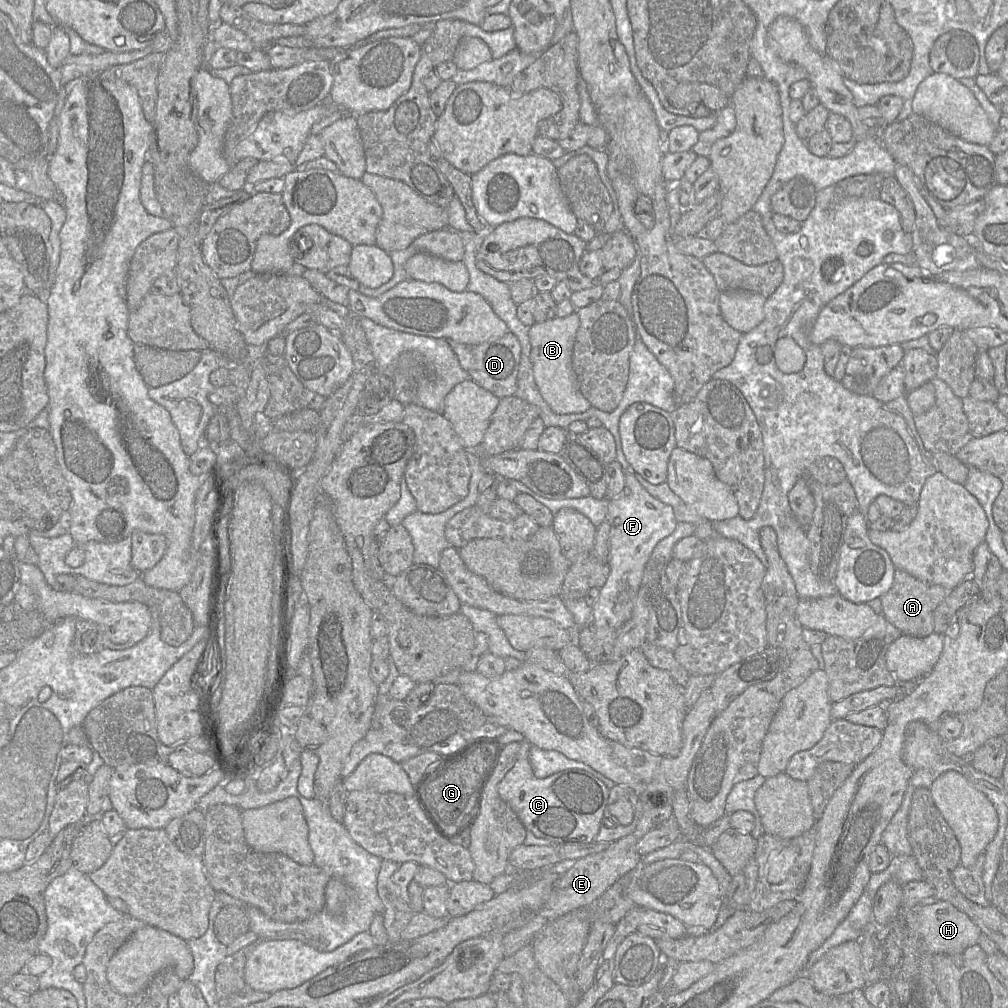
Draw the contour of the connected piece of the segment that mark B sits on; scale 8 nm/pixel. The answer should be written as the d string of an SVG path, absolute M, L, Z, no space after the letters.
M574 312L567 317L535 322L529 328L535 382L545 402L557 414L582 413L591 407L590 402L580 391L573 368L573 348L579 327L579 315Z

